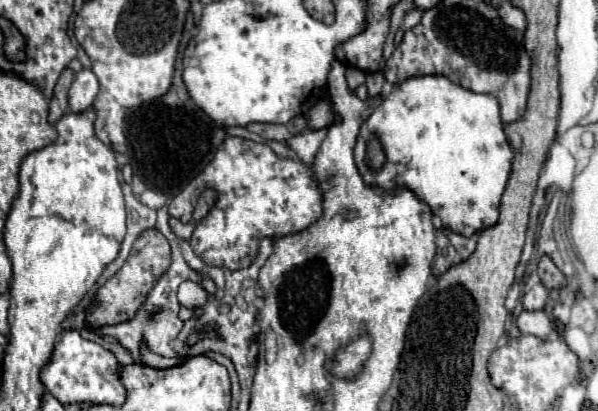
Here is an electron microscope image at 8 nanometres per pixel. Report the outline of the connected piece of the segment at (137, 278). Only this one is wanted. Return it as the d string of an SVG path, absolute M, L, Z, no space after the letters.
M157 229L143 231L143 235L135 241L125 265L97 291L97 307L89 315L91 327L97 329L97 327L105 327L105 325L119 325L119 323L125 323L127 319L133 319L137 315L137 311L143 307L155 281L167 271L167 267L171 263L169 257L171 257L169 241Z

